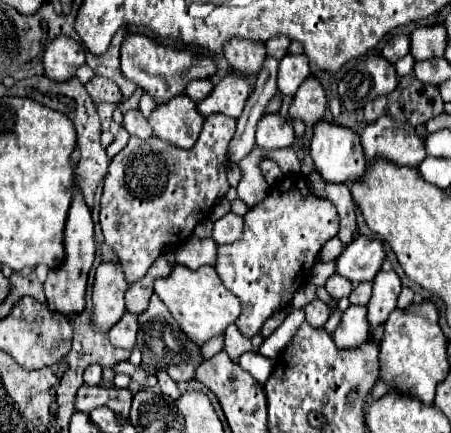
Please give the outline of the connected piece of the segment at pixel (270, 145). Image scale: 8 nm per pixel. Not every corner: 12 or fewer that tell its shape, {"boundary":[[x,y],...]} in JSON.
{"boundary":[[277,112],[257,122],[257,144],[265,150],[293,146],[297,136]]}

